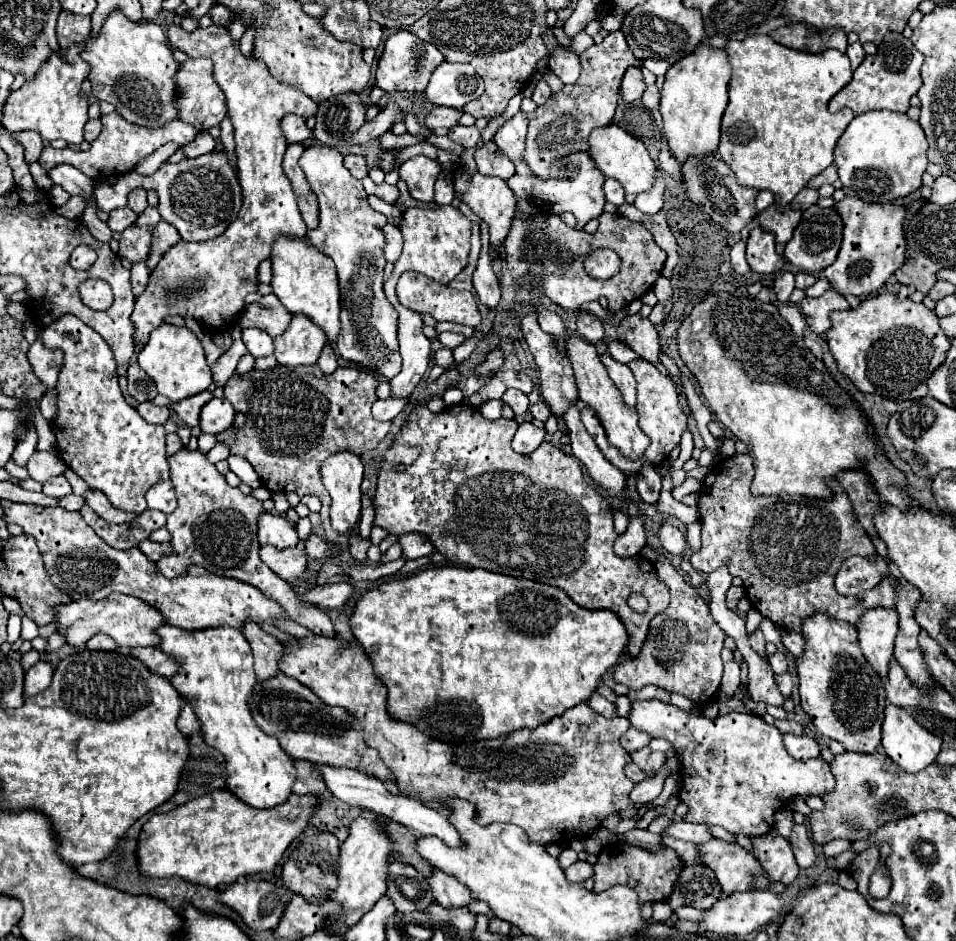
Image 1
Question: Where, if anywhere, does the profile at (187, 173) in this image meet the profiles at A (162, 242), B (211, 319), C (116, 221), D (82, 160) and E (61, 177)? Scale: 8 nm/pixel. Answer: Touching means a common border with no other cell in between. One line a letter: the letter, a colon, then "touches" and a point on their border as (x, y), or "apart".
A: touches (173, 225)
B: touches (229, 224)
C: touches (117, 208)
D: touches (125, 172)
E: touches (93, 194)

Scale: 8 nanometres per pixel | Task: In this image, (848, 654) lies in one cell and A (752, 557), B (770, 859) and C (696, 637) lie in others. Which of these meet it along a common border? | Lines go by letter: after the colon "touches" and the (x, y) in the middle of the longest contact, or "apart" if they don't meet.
A: touches (828, 614)
B: apart
C: apart

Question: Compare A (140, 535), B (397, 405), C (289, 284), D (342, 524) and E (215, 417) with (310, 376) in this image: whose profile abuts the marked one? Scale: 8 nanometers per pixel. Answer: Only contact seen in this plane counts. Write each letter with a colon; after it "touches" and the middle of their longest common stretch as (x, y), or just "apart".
A: apart
B: touches (374, 417)
C: apart
D: touches (321, 466)
E: touches (231, 404)

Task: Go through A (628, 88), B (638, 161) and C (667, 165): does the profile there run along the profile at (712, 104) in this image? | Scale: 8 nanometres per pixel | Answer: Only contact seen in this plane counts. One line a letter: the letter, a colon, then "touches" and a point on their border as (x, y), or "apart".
A: apart
B: apart
C: touches (673, 156)

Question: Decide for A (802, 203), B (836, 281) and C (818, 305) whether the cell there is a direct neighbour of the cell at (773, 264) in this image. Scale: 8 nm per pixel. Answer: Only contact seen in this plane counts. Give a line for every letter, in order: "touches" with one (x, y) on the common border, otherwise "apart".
A: apart
B: apart
C: apart

